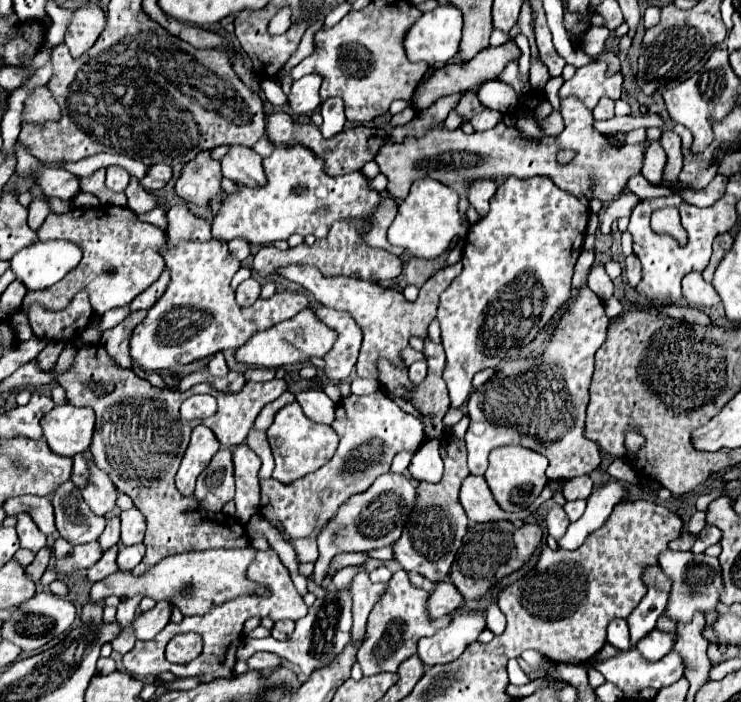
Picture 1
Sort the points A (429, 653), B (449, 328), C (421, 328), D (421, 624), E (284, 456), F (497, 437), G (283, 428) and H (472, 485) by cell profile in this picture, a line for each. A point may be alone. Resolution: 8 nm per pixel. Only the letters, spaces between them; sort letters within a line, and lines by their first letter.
A
B
C
D
E G
F
H

